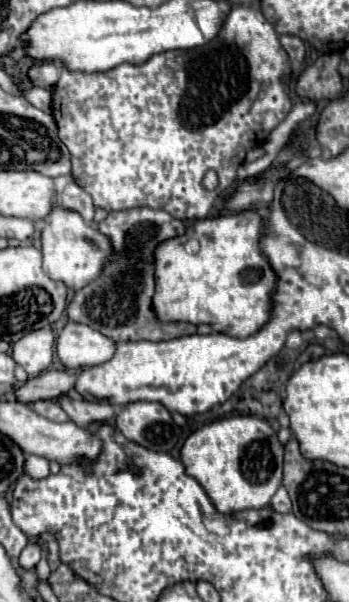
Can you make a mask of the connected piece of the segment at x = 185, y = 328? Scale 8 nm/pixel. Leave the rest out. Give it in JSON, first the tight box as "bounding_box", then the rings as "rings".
{"bounding_box":[68,208,196,342],"rings":[[[136,208],[110,212],[106,220],[98,224],[98,232],[108,236],[112,254],[104,264],[102,274],[88,286],[76,290],[68,302],[68,316],[74,322],[92,326],[114,342],[120,340],[150,340],[162,342],[196,332],[194,324],[184,322],[162,322],[152,308],[154,296],[154,250],[160,242],[184,234],[186,226],[182,220],[172,218],[164,210]]]}

